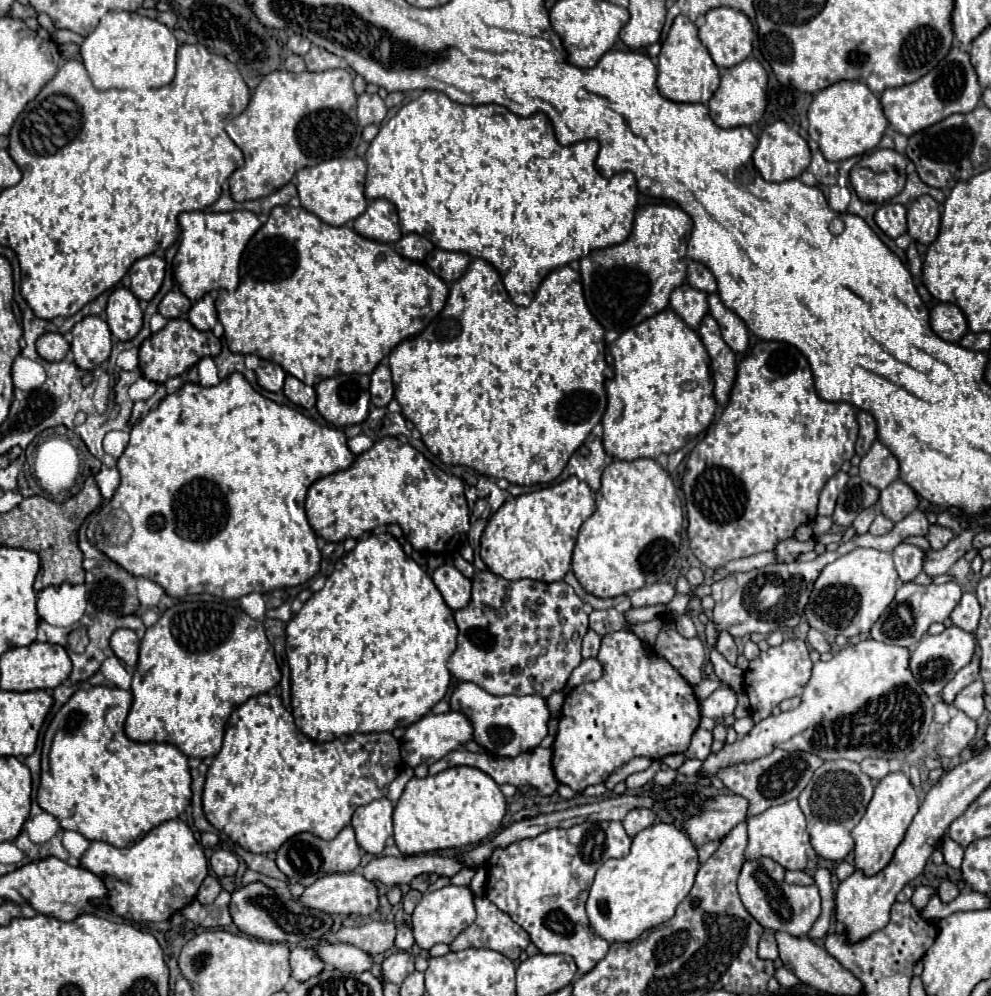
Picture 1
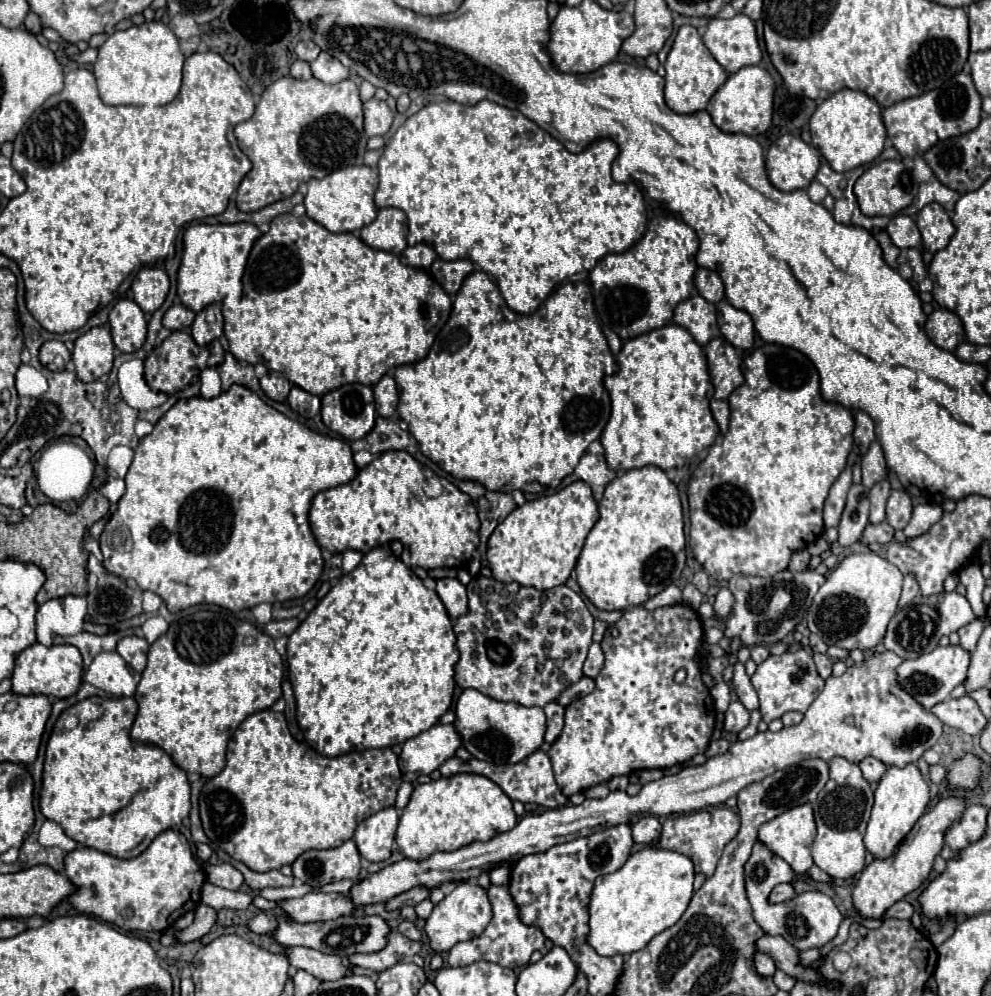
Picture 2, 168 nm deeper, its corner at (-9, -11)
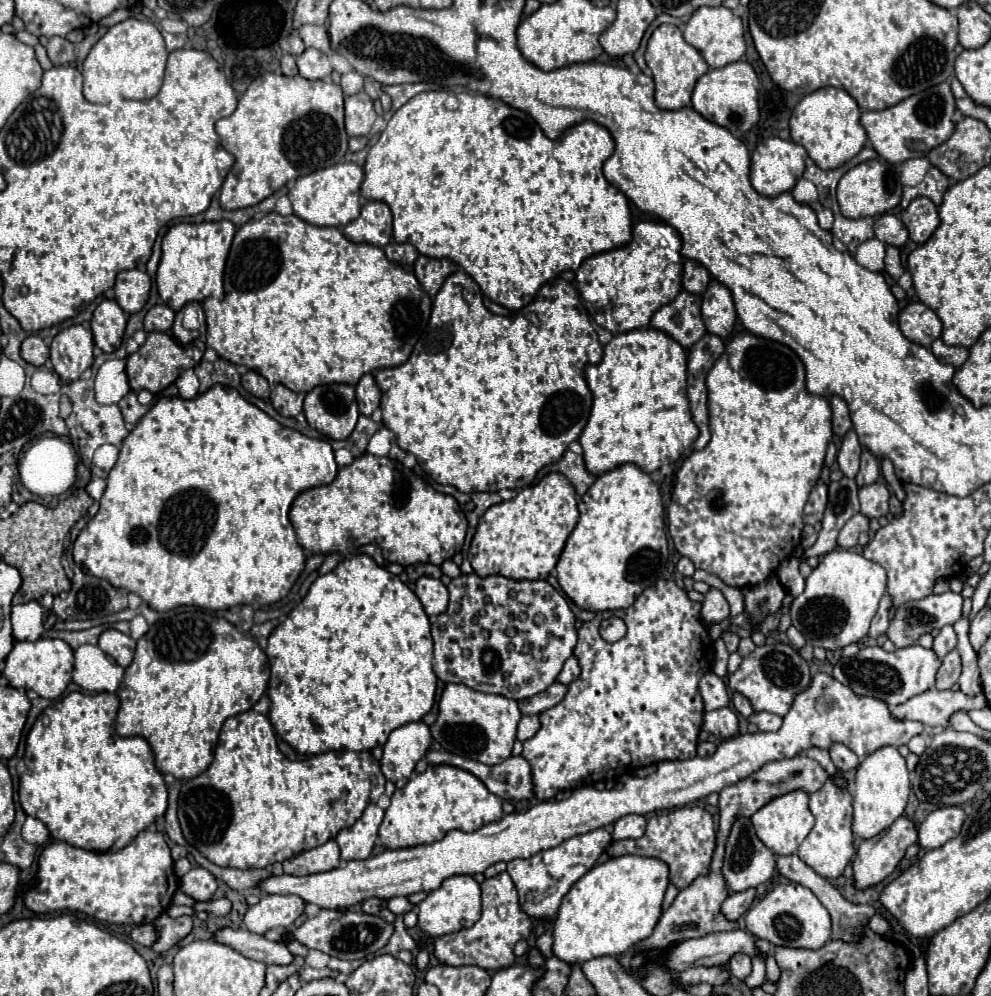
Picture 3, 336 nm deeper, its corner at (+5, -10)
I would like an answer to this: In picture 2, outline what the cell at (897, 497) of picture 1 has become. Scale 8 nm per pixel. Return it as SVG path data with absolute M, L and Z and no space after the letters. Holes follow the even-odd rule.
M892 491L886 503L886 521L894 529L904 529L912 515L912 501L906 495L906 491Z

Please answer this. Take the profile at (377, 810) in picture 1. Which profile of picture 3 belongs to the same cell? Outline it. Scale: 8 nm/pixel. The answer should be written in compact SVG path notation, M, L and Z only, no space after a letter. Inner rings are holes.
M368 804L356 824L338 832L336 842L340 844L342 860L366 860L372 854L382 818L384 810L378 804Z

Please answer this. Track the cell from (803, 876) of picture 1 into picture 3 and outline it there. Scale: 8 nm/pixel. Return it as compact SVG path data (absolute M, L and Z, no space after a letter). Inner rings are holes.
M756 888L738 892L738 894L730 894L722 904L722 912L728 916L728 920L738 920L752 906L754 898L756 898Z

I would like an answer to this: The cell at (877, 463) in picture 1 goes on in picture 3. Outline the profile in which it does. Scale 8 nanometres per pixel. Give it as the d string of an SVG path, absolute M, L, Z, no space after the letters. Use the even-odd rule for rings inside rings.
M850 430L848 436L844 436L844 442L842 442L840 452L838 452L838 464L840 464L840 470L844 472L844 476L854 478L858 474L860 452L862 452L862 448L860 448L858 436L854 430Z

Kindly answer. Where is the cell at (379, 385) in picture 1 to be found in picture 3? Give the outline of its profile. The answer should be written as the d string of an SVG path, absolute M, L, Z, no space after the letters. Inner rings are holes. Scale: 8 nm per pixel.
M364 374L356 386L356 402L364 416L370 416L380 406L380 388L372 374Z

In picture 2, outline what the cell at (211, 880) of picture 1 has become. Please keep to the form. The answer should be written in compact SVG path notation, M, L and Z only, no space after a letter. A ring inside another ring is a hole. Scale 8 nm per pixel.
M198 905L196 909L196 917L194 917L194 923L190 927L186 927L184 931L178 933L178 939L182 943L188 943L188 941L196 941L200 937L204 937L210 927L216 923L216 911L208 905Z

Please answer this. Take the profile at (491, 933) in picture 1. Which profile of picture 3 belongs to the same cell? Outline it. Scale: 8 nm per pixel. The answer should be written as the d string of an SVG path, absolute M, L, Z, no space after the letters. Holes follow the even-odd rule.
M506 872L500 876L488 878L480 884L482 888L482 916L472 928L464 928L454 934L440 936L434 942L434 956L440 964L450 966L464 966L474 964L484 970L500 970L506 966L512 966L514 956L514 944L518 940L528 940L532 932L532 920L528 914L524 914L518 906L518 892Z

